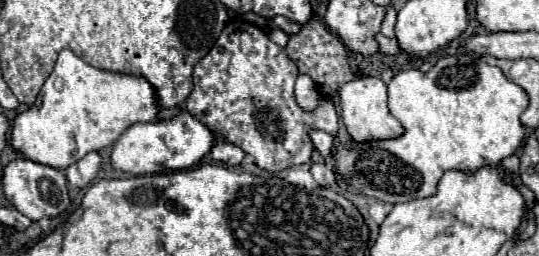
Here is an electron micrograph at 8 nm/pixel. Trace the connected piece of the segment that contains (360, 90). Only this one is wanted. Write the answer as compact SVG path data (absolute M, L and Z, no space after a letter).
M357 77L345 83L339 89L341 101L341 119L353 137L353 141L371 141L371 139L393 139L403 133L401 123L391 117L387 107L387 85L377 77Z

